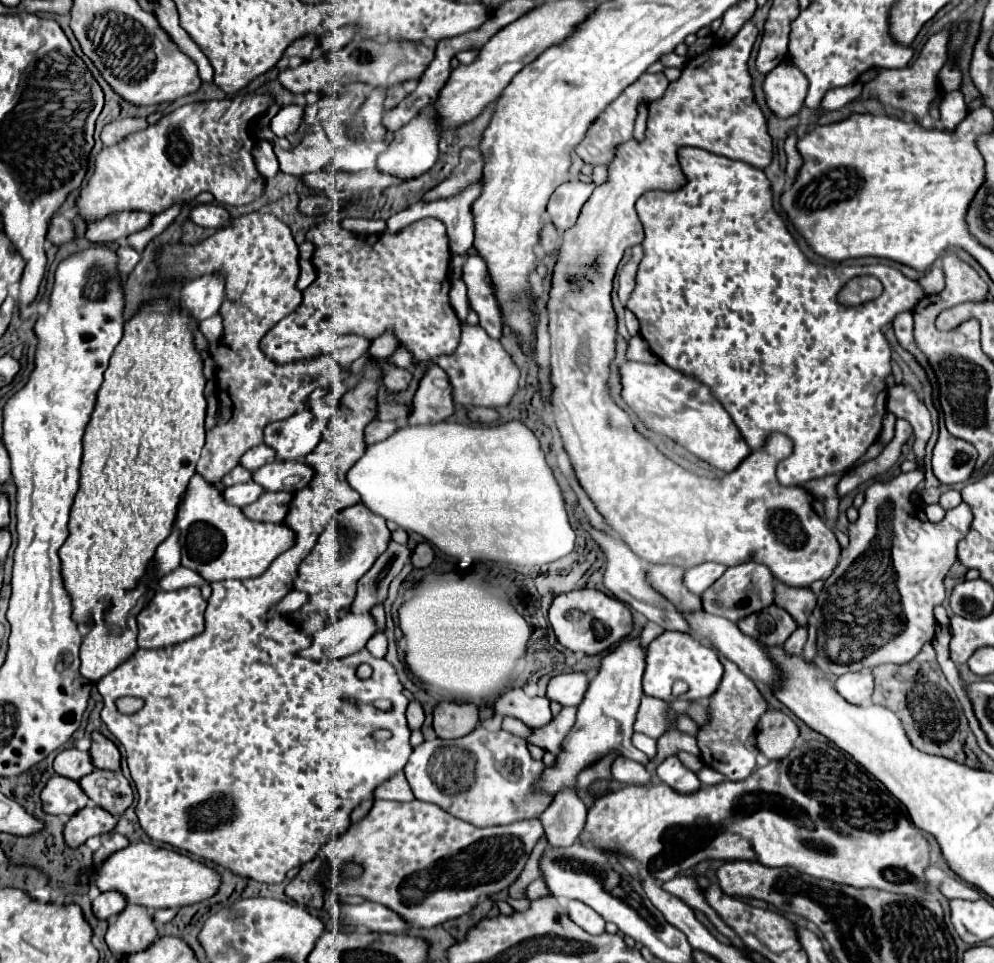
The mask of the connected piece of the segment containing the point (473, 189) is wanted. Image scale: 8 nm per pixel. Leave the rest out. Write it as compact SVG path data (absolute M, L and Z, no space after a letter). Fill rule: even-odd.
M475 183L475 185L469 185L469 189L465 189L461 195L457 197L451 197L451 199L441 199L441 201L433 201L433 203L415 203L407 209L403 209L401 213L393 215L389 221L387 221L387 233L397 233L399 229L411 225L413 221L419 221L419 219L425 219L425 217L433 217L433 219L439 219L445 223L447 227L447 237L449 237L449 249L453 255L461 255L461 257L467 257L467 251L471 249L473 245L473 213L471 213L471 201L475 201L479 197L479 189L481 189L481 183Z

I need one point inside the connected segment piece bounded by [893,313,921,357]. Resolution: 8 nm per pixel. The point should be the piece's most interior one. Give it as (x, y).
(902, 324)

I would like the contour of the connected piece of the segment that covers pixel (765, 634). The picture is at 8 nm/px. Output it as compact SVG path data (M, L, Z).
M769 605L767 609L749 615L737 625L745 635L753 637L755 641L765 641L765 645L783 645L797 629L793 617L777 605Z

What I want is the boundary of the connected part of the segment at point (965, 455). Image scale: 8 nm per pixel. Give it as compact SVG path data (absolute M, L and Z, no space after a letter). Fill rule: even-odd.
M941 429L931 459L933 473L945 485L967 481L973 471L973 457L971 443L949 435L947 429Z

